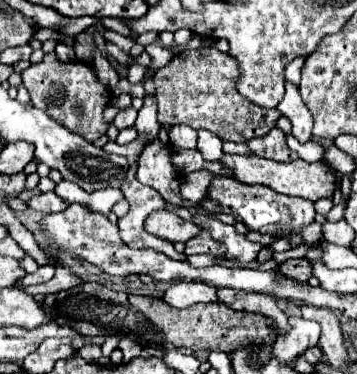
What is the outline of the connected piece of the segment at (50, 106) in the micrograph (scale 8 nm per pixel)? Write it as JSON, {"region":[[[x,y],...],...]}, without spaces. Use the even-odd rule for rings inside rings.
{"region":[[[55,52],[45,54],[45,58],[39,64],[31,64],[27,70],[21,72],[23,86],[29,90],[31,102],[35,108],[49,114],[53,120],[61,122],[65,128],[81,134],[85,140],[95,142],[99,136],[103,136],[109,128],[109,124],[103,120],[103,110],[107,108],[111,96],[107,86],[103,86],[93,68],[83,62],[61,62]],[[75,106],[83,108],[83,116],[77,116]]]}

